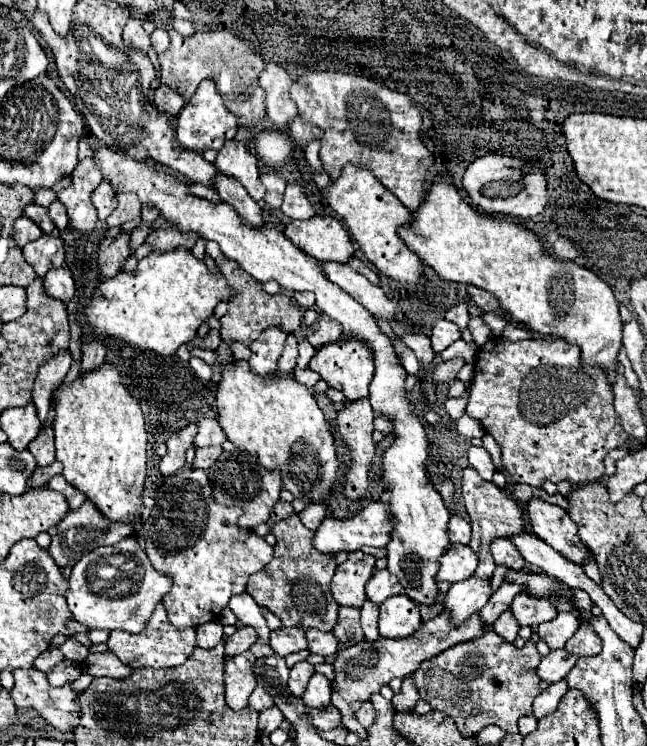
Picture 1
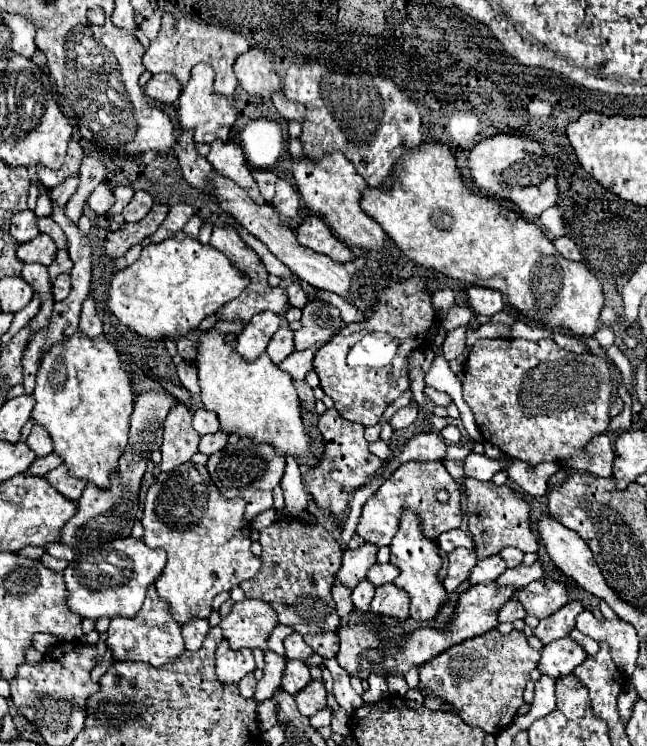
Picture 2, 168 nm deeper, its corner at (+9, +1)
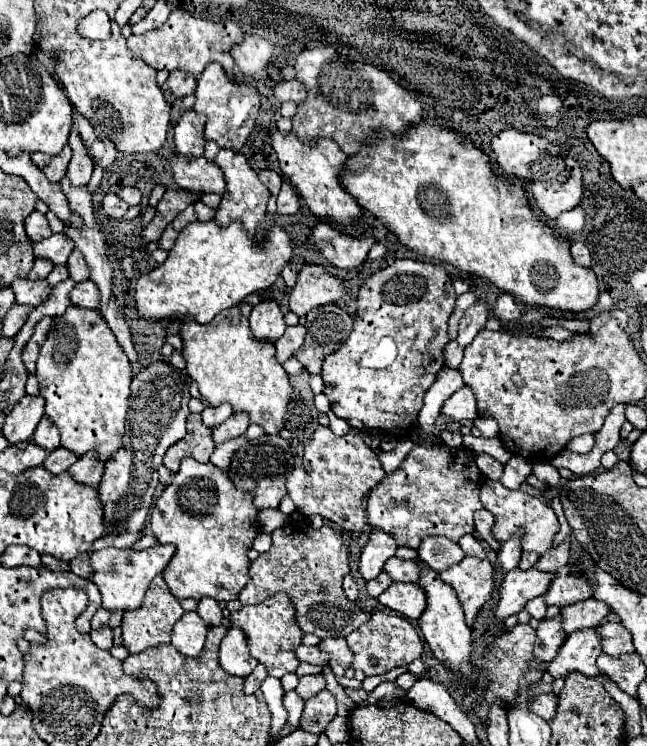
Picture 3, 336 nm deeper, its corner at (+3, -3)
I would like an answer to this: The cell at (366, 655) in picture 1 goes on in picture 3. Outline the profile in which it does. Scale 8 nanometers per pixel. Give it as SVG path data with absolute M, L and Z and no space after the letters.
M518 567L508 571L504 577L504 583L500 587L500 601L496 607L496 617L506 619L514 613L520 613L530 599L546 593L548 583L554 577L556 575L538 571L534 567L528 571L522 571Z

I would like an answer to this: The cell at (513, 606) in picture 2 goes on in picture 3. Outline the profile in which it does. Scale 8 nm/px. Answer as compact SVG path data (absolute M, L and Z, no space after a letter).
M536 597L536 599L528 601L526 611L528 611L528 613L534 617L534 619L542 621L542 619L546 617L546 601L544 601L544 597Z

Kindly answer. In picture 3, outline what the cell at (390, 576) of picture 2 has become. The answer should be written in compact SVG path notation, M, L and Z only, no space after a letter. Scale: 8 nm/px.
M390 557L384 565L386 573L394 579L394 581L402 581L402 583L410 583L410 581L418 581L420 579L420 559L398 559L398 557Z

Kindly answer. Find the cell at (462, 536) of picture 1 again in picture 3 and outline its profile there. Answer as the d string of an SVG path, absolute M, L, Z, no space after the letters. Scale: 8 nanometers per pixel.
M464 535L460 541L460 547L464 549L464 553L466 555L472 555L472 557L486 557L486 549L482 547L482 543L480 541L476 541L472 535Z

